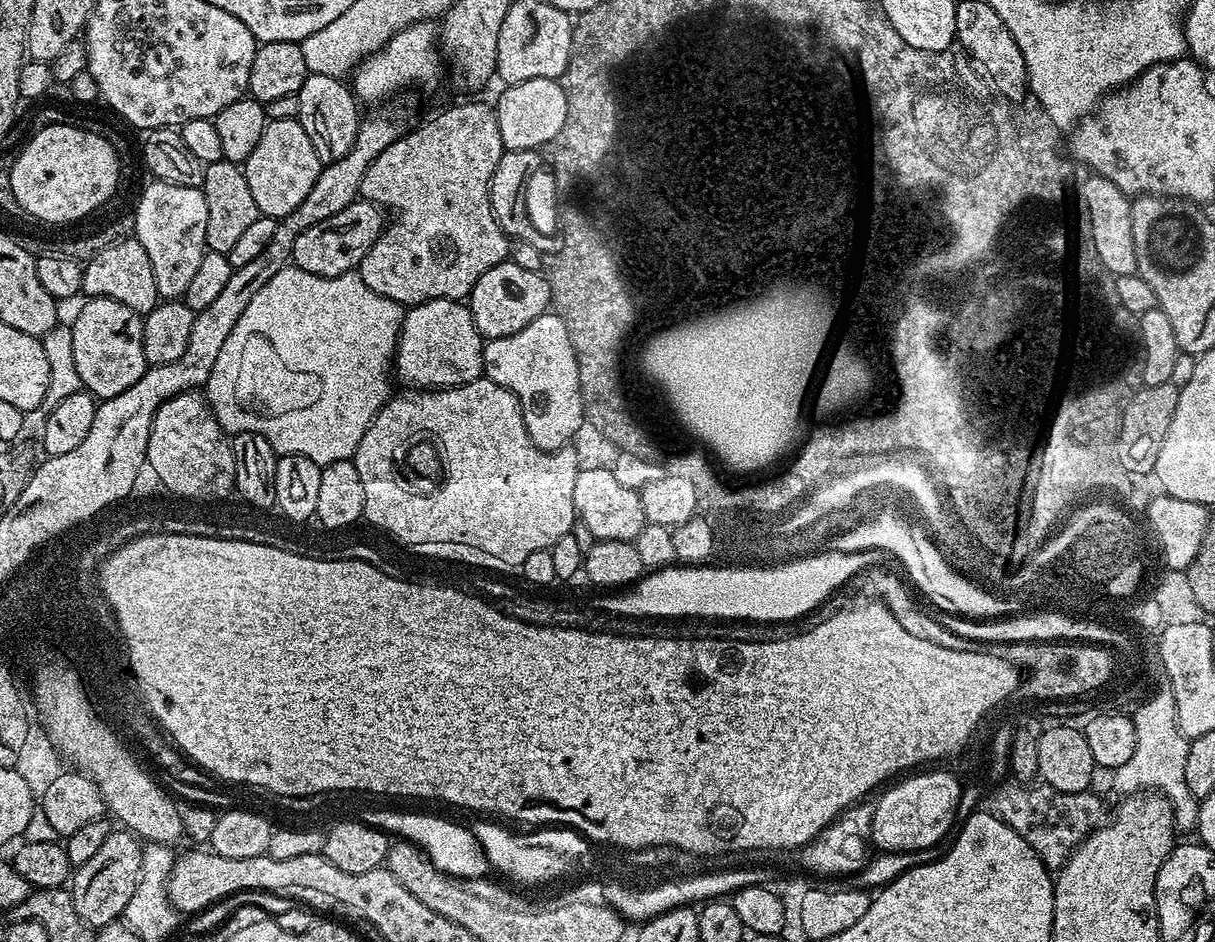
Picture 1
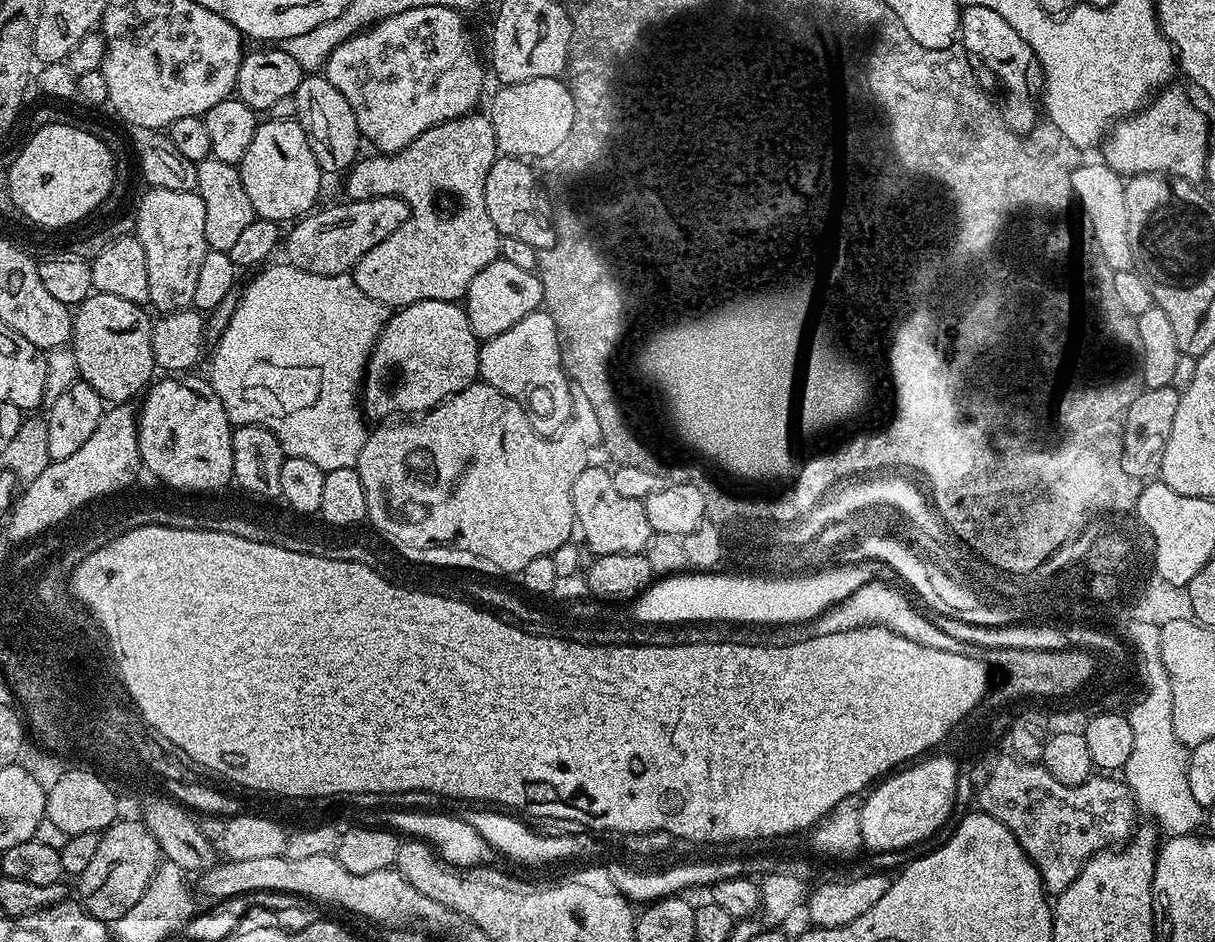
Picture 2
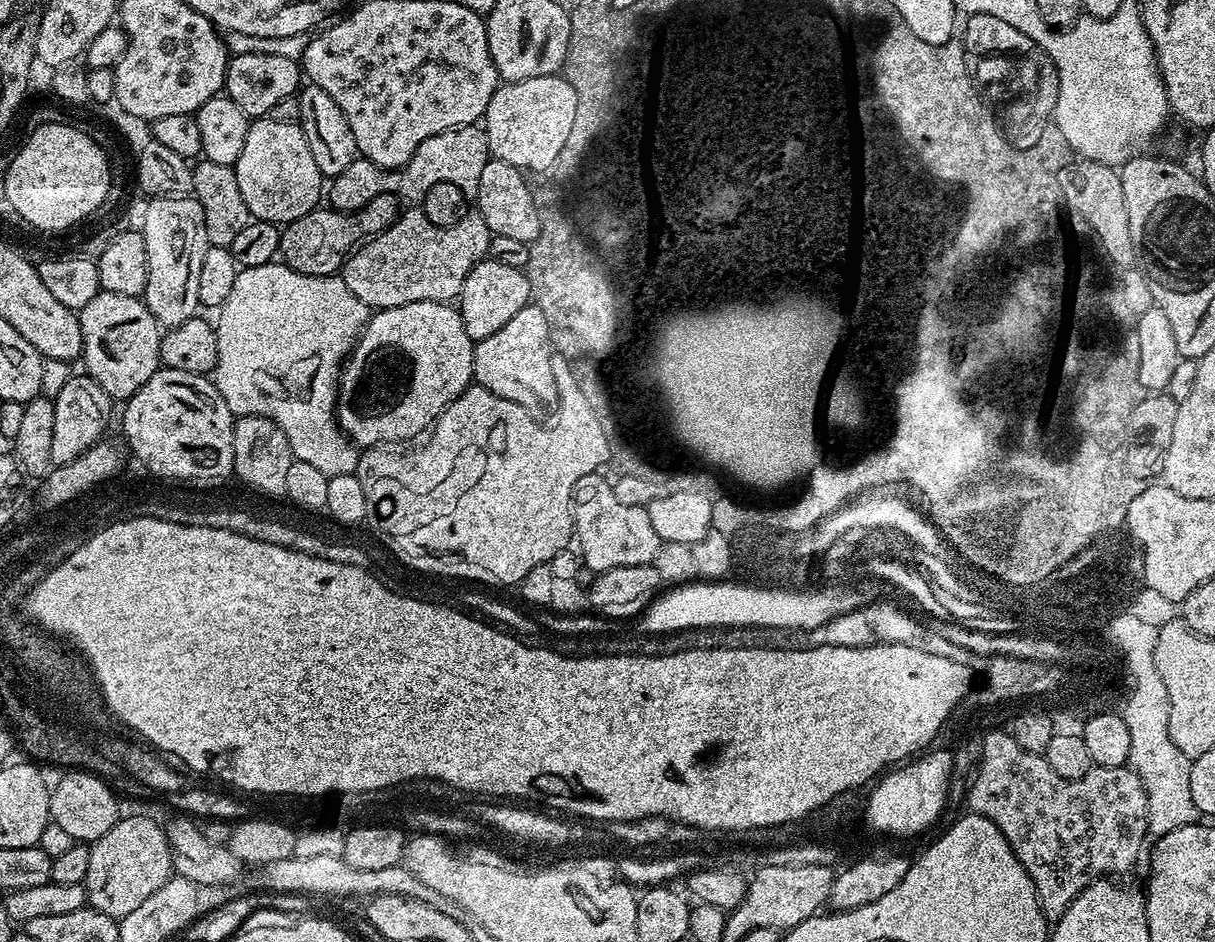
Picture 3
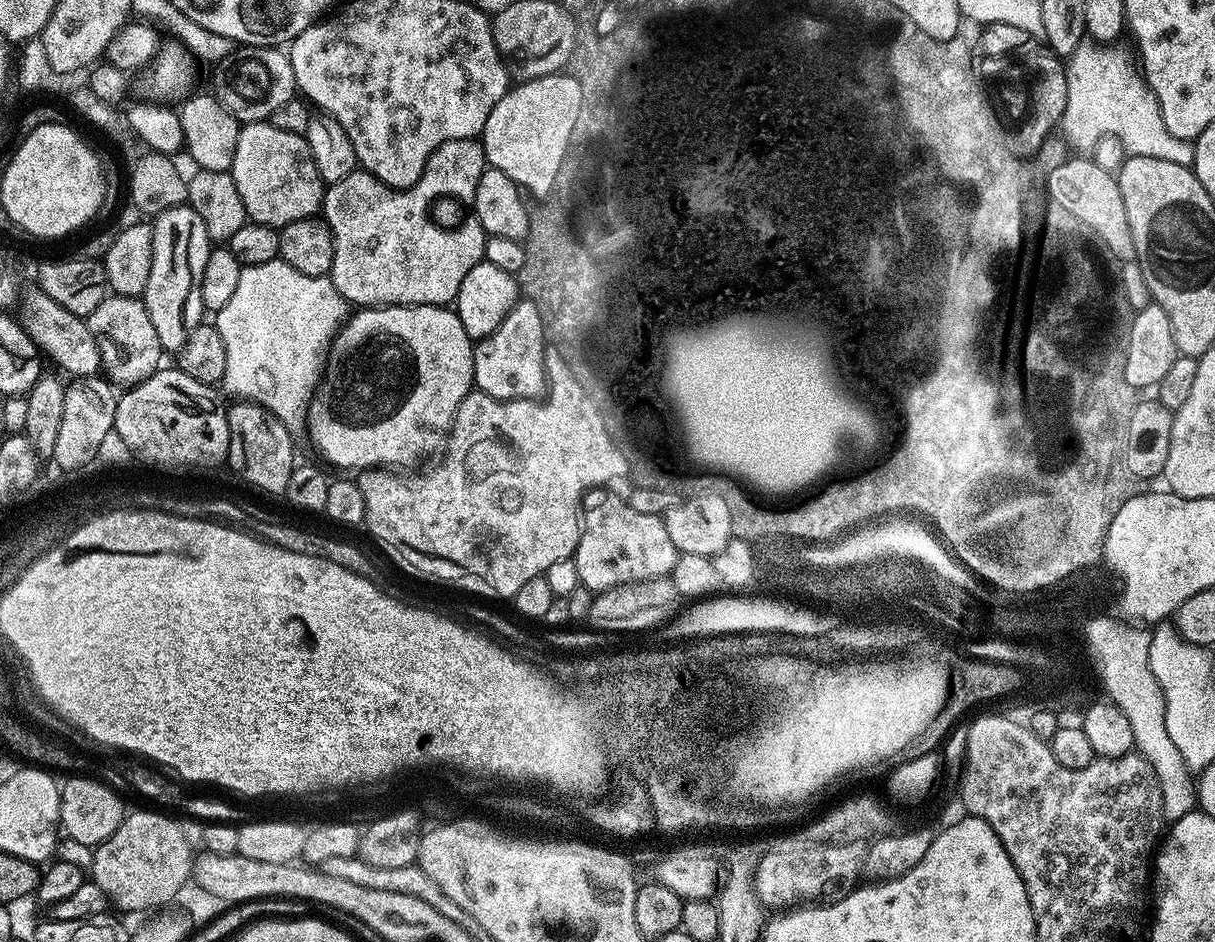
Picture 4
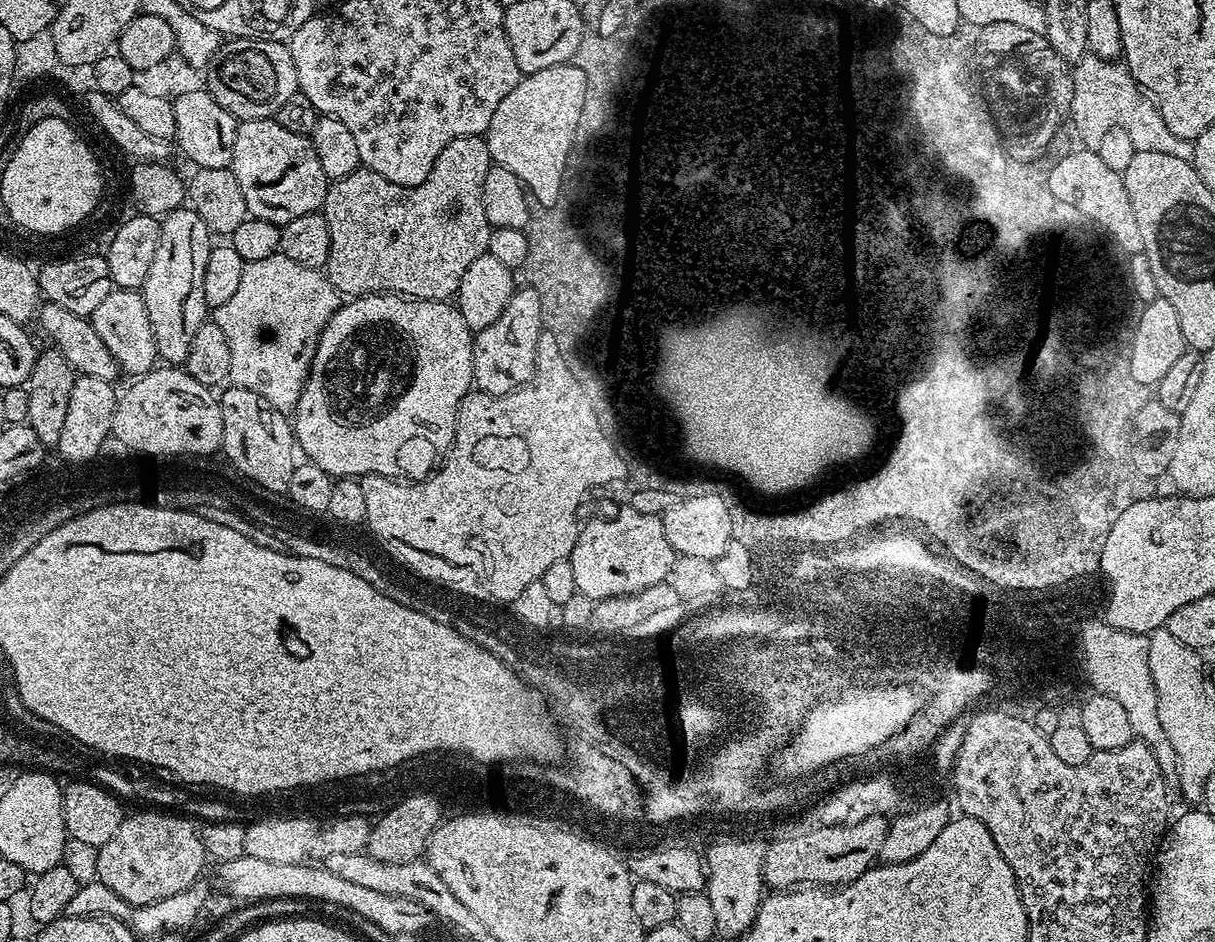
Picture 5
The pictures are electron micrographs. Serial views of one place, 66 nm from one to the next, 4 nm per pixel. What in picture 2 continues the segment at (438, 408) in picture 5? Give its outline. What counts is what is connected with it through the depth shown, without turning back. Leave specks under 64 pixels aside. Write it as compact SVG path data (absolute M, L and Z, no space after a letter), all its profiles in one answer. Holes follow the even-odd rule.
M423 300L422 302L414 302L410 306L393 311L386 323L384 329L381 330L376 345L372 347L372 354L368 357L368 367L365 371L362 381L362 412L369 421L384 422L389 418L396 418L399 412L412 412L408 414L423 414L438 407L454 394L458 394L462 390L466 390L471 384L477 383L480 375L480 346L481 341L477 340L474 330L468 321L467 311L459 303L450 300Z

